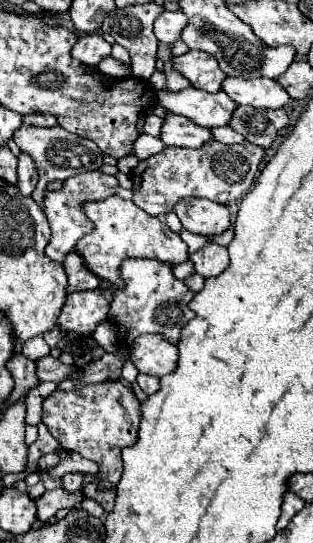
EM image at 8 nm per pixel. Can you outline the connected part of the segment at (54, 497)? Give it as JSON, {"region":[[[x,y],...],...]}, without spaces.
{"region":[[[57,488],[57,490],[45,490],[43,496],[35,498],[37,518],[41,522],[49,522],[59,508],[75,508],[81,500],[83,500],[81,492],[65,494],[65,490],[61,490],[61,488]]]}

